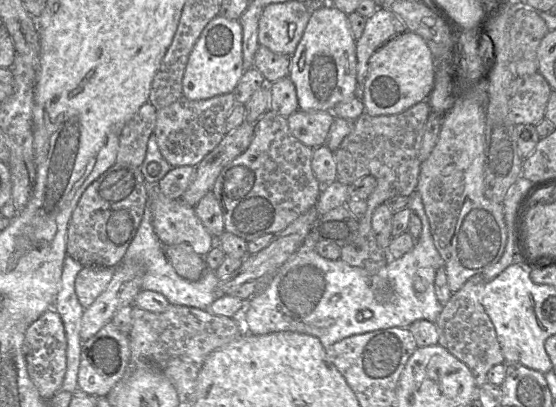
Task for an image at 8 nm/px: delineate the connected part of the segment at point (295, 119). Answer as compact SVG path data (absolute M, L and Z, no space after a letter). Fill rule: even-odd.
M298 109L286 119L291 134L304 145L315 149L325 145L334 118L332 110L304 112Z

